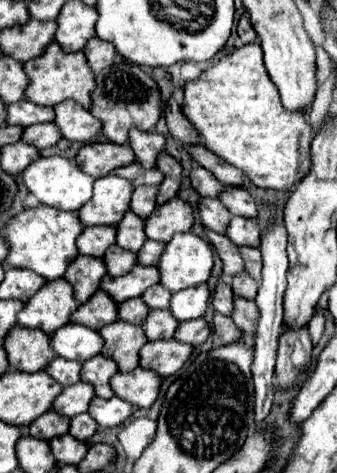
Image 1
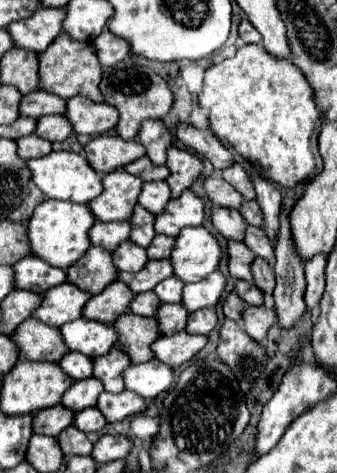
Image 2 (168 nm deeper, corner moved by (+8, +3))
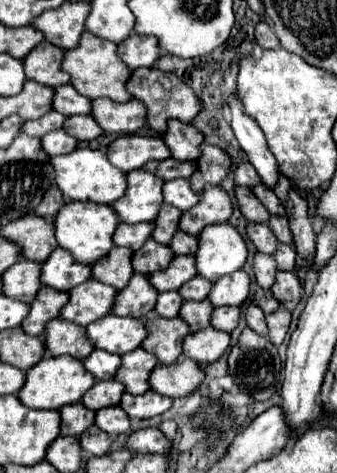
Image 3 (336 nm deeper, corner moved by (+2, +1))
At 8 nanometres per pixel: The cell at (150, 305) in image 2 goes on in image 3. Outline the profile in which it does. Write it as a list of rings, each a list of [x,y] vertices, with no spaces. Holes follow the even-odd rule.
[[[168,291],[168,293],[160,293],[158,295],[154,311],[160,317],[176,317],[180,305],[182,305],[182,297],[176,291]]]

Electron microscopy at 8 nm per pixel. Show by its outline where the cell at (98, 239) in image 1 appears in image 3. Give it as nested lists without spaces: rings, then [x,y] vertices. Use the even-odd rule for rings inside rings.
[[[118,223],[112,241],[114,245],[118,243],[120,247],[128,247],[132,251],[138,251],[138,247],[142,247],[142,243],[150,237],[154,229],[154,223],[138,223],[138,225],[126,225],[126,223]]]

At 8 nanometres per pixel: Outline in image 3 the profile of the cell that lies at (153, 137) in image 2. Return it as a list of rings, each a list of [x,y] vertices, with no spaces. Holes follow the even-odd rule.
[[[168,119],[168,129],[162,139],[170,149],[170,157],[178,161],[194,161],[200,155],[202,133],[188,123],[182,123],[178,119]]]

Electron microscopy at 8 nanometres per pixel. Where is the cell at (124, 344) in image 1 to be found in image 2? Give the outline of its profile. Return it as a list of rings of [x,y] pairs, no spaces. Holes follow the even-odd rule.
[[[124,313],[114,323],[120,339],[116,343],[118,349],[126,351],[132,363],[146,363],[154,357],[152,341],[160,337],[158,321],[154,317],[140,317],[134,313]]]

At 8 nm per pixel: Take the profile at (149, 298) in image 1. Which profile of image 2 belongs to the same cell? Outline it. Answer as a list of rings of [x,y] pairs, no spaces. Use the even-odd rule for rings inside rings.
[[[168,277],[160,285],[156,285],[154,293],[160,297],[162,303],[180,303],[180,293],[184,289],[184,281],[178,277]]]

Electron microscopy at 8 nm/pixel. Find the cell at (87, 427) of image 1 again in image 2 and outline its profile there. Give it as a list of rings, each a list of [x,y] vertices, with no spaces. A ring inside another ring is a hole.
[[[88,407],[76,413],[74,417],[74,425],[78,429],[82,429],[84,433],[92,433],[92,431],[100,431],[106,425],[106,417],[96,409],[96,407]]]

